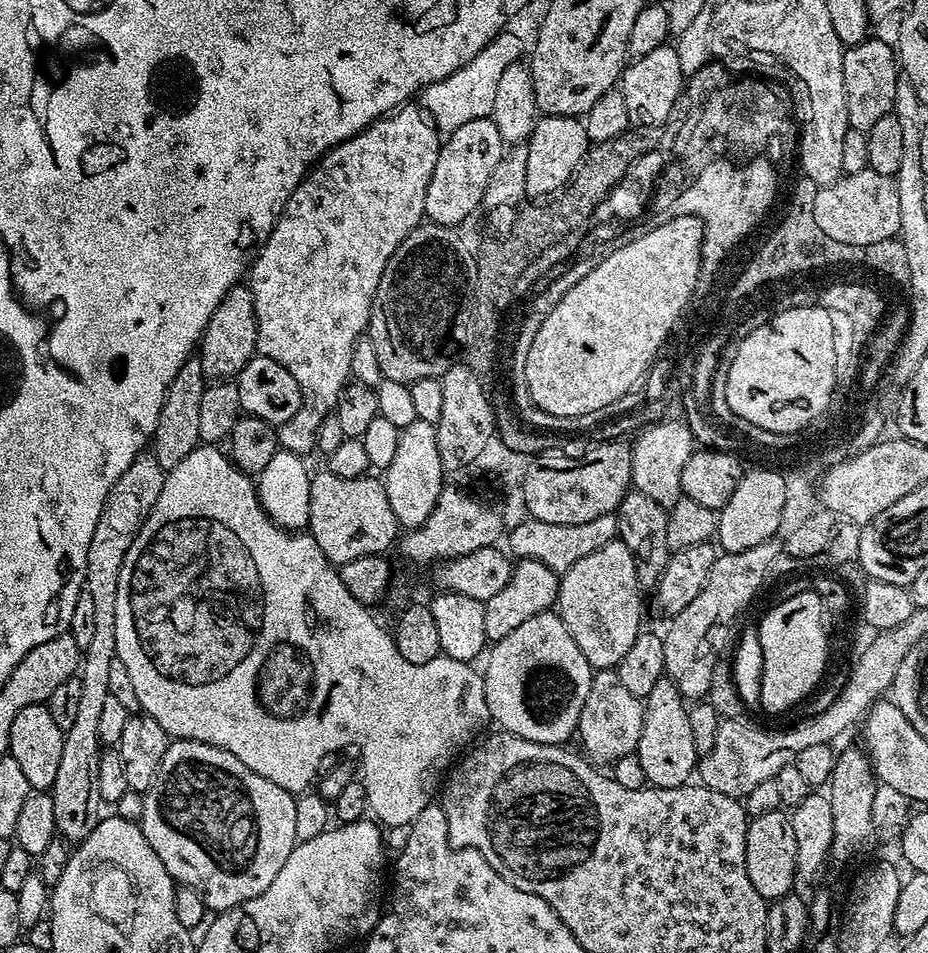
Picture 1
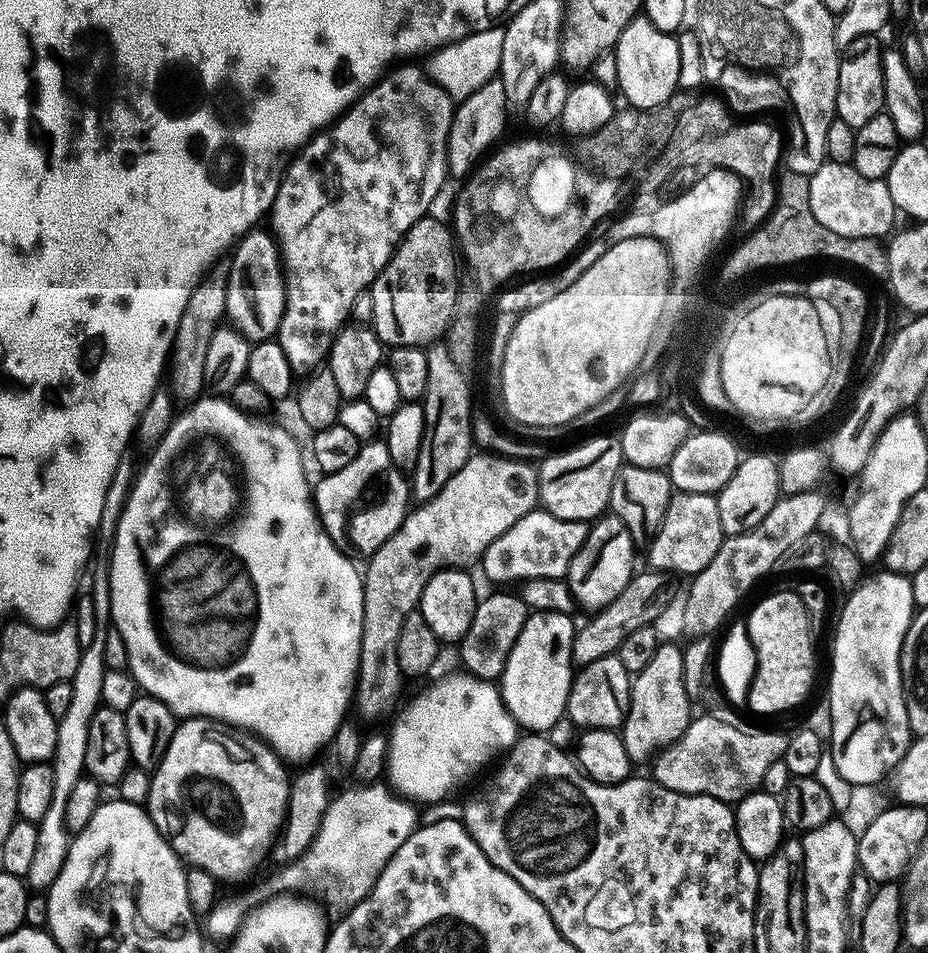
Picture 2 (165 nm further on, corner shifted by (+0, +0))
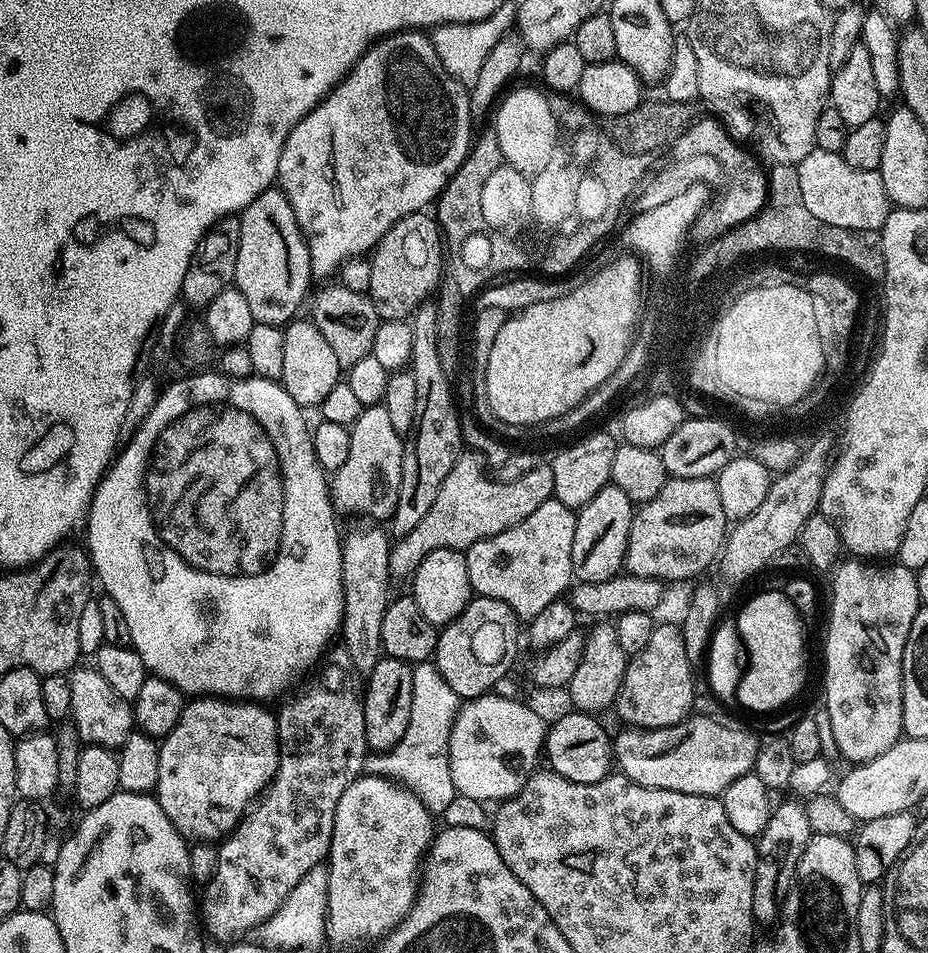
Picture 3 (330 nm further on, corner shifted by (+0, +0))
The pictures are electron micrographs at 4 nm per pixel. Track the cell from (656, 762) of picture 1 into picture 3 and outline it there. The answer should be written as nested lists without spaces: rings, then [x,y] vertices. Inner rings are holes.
[[[657,623],[647,646],[628,661],[614,712],[633,728],[669,728],[681,724],[693,711],[692,668],[694,661],[686,654],[686,642],[679,627],[675,623]]]

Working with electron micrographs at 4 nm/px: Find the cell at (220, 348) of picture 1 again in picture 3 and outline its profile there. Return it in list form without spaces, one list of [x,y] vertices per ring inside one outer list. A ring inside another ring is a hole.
[[[276,186],[258,194],[258,198],[254,198],[254,202],[239,213],[239,218],[240,237],[234,286],[246,294],[250,314],[257,324],[287,325],[299,313],[296,311],[304,295],[306,300],[314,284],[312,259],[304,232],[298,226],[286,194]]]

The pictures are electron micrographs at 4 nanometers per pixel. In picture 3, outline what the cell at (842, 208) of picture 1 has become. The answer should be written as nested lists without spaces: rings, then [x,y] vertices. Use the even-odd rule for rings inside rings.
[[[815,147],[796,165],[796,173],[798,186],[802,190],[802,202],[806,202],[806,210],[810,210],[814,218],[830,226],[848,228],[851,232],[879,232],[884,227],[890,201],[879,172],[854,170],[854,166],[846,166],[841,153]]]

